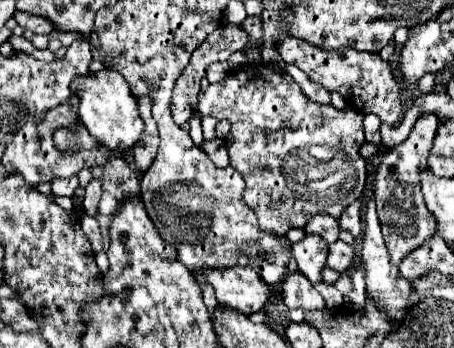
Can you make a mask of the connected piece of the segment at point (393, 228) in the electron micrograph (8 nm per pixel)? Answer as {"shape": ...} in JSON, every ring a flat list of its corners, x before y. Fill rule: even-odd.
{"shape":[[424,115,418,119,408,139,382,155,376,165,374,175,374,197,378,205,378,217,382,223,382,233,386,239,390,263,398,267,406,255,410,255,418,245,424,245,428,237,436,233,436,221,432,213,424,205,424,197,420,191,420,169,426,169,426,157,432,147,434,135,438,129,438,119,434,115]]}

